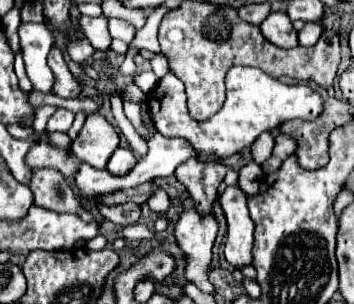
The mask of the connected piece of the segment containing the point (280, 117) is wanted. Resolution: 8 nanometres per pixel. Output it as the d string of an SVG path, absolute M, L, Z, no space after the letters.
M231 67L227 71L227 99L211 119L195 121L191 119L185 103L185 87L175 73L167 73L157 87L147 97L147 107L151 111L155 129L165 137L183 137L193 147L203 153L215 153L225 159L245 147L251 147L253 141L263 131L273 131L289 119L315 119L323 111L323 101L307 85L283 85L281 81L269 77L255 67Z

